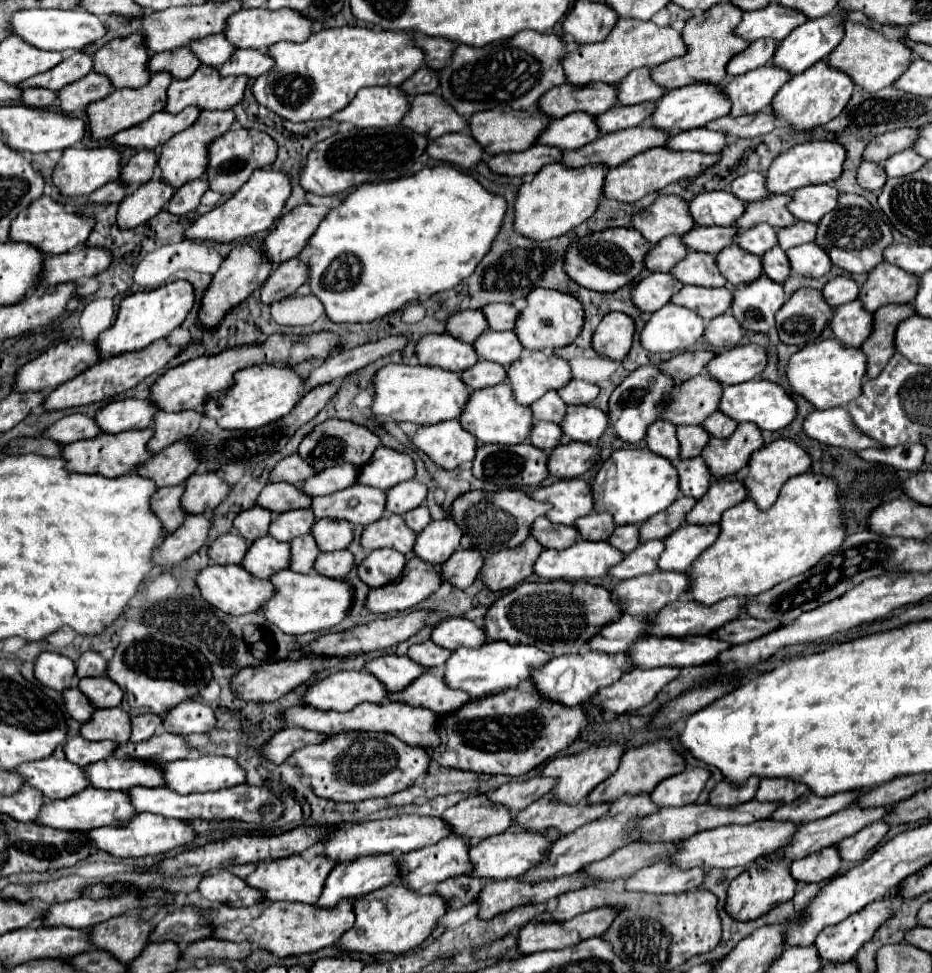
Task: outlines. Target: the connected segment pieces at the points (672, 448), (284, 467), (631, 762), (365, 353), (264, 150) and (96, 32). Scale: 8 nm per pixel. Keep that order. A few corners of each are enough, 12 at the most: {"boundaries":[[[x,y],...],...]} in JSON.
{"boundaries":[[[658,419],[644,441],[652,453],[678,459],[674,425]],[[288,455],[270,473],[273,483],[298,485],[314,469],[298,455]],[[670,739],[630,747],[590,803],[650,793],[686,769]],[[386,337],[330,355],[304,379],[304,389],[340,381],[392,351],[404,337]],[[232,129],[210,145],[210,189],[234,195],[270,167],[276,141]],[[26,9],[14,35],[44,51],[80,51],[106,35],[82,9]]]}

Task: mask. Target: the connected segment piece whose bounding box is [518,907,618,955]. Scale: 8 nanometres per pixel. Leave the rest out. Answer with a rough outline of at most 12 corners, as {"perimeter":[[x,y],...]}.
{"perimeter":[[600,907],[566,923],[528,923],[518,951],[574,947],[602,935],[618,907]]}

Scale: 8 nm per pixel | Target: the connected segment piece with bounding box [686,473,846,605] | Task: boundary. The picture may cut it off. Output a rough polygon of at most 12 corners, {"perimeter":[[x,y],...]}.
{"perimeter":[[802,473],[722,513],[696,603],[754,597],[846,533],[834,479]]}

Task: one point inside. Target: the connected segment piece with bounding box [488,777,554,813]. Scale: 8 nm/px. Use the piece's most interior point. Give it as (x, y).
(517, 794)

